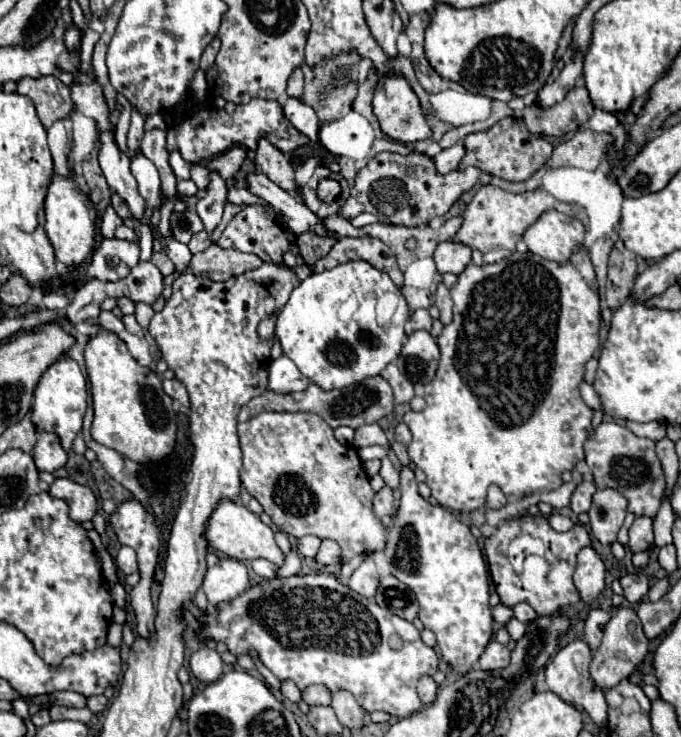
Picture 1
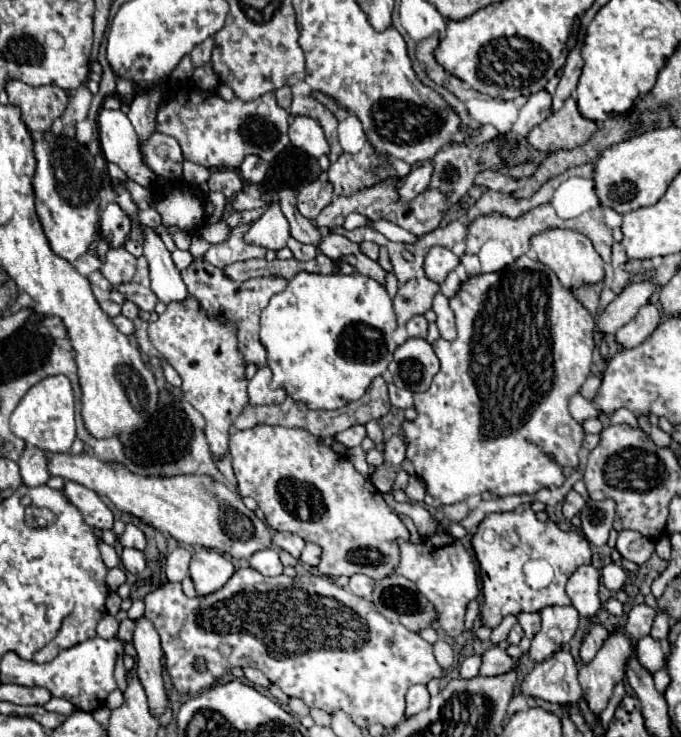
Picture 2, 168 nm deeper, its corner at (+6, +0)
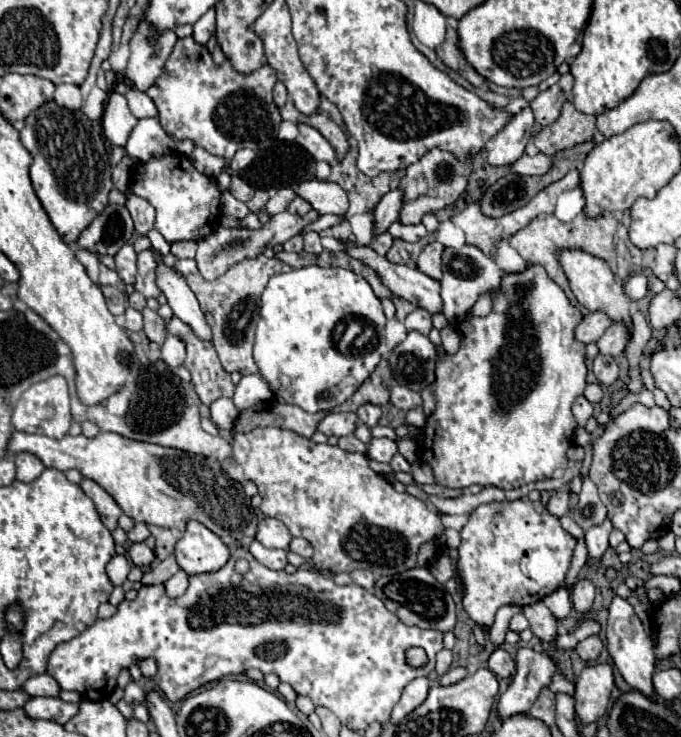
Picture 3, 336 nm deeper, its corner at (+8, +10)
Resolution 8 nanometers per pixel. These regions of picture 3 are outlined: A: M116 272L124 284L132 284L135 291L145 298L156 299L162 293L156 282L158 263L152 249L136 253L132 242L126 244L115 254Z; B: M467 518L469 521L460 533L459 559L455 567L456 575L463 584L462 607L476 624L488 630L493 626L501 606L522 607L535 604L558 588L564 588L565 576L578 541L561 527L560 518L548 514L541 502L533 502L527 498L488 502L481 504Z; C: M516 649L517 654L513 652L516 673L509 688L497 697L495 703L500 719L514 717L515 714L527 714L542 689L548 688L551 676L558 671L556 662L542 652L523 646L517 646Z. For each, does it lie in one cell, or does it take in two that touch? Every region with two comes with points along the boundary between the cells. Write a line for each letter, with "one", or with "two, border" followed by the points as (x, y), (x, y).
A: two, border (138, 253), (136, 269), (134, 284)
B: one
C: one

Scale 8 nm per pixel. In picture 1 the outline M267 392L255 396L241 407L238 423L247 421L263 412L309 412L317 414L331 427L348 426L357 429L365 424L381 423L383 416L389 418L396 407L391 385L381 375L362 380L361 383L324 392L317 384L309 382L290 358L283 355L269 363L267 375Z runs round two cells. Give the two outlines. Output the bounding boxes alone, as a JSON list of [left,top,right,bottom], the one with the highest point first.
[[267,355,310,394],[238,375,396,429]]

